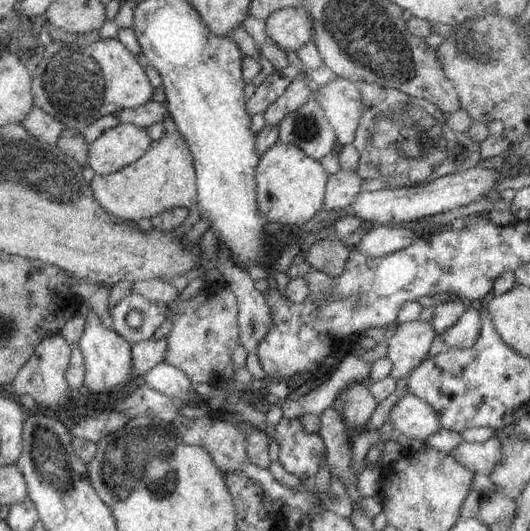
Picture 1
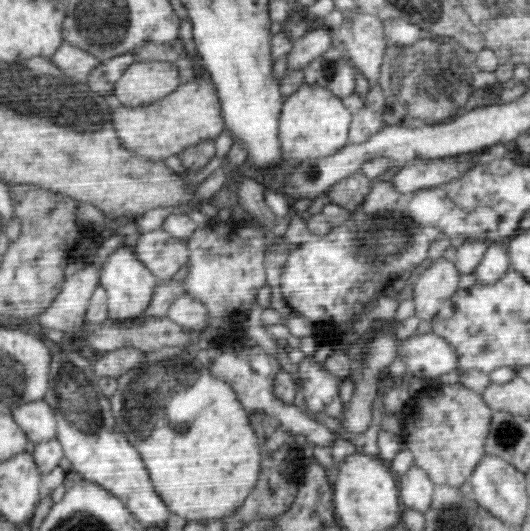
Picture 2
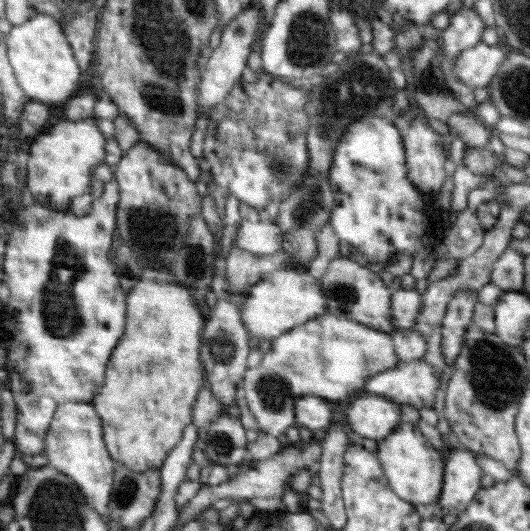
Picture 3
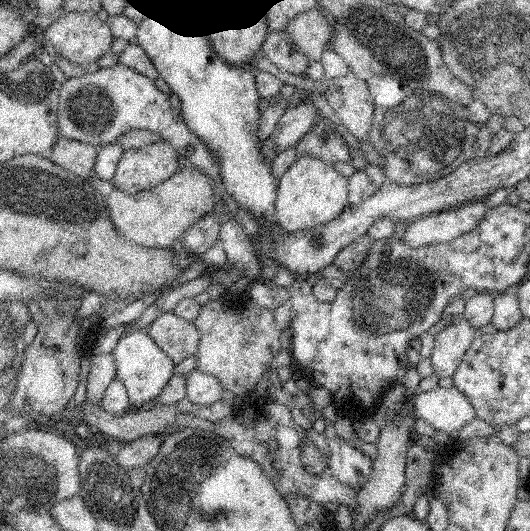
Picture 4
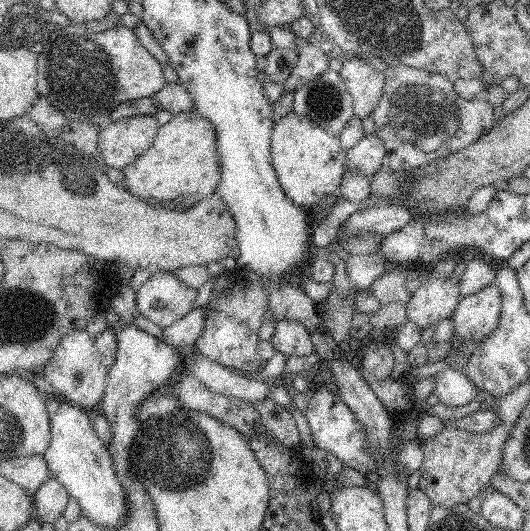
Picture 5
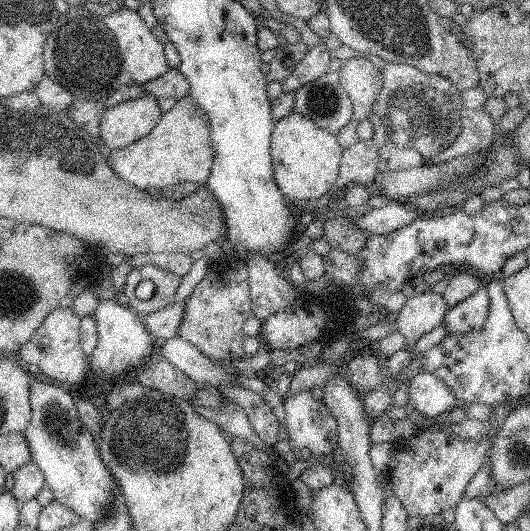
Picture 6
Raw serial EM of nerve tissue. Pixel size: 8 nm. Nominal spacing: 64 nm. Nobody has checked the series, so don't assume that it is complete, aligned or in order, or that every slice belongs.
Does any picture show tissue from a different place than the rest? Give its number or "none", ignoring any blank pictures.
3

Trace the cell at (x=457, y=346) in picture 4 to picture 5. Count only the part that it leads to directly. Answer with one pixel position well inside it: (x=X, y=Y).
(x=436, y=300)

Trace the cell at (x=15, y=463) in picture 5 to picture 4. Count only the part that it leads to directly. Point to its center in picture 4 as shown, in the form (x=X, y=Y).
(x=78, y=522)

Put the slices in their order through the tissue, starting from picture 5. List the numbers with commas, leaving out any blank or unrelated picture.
5, 6, 1, 2, 4

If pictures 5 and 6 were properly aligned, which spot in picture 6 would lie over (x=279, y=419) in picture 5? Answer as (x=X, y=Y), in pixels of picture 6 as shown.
(x=259, y=413)

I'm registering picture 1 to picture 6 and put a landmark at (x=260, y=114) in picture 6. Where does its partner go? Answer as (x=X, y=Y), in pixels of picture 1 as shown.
(x=246, y=141)

